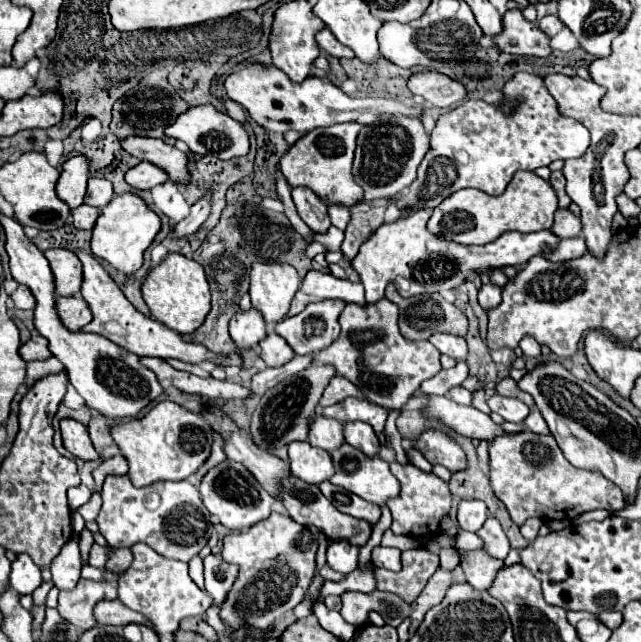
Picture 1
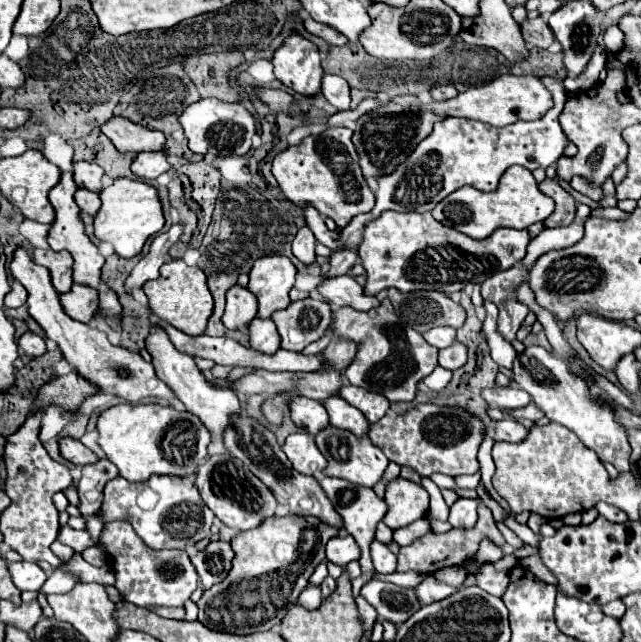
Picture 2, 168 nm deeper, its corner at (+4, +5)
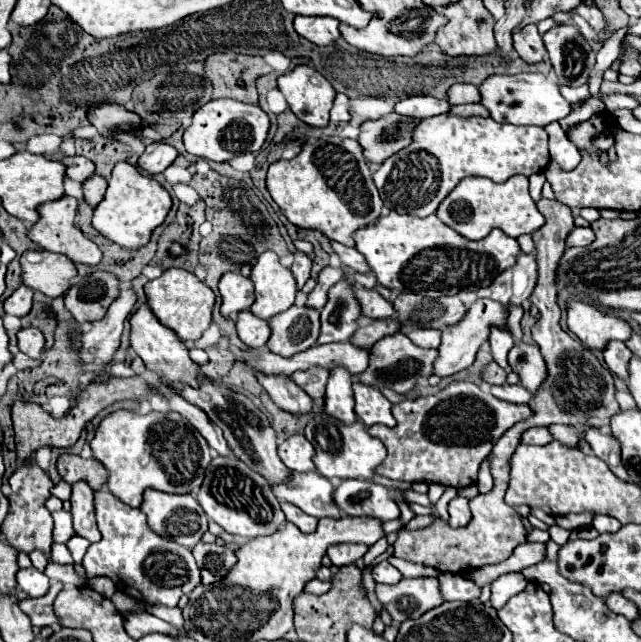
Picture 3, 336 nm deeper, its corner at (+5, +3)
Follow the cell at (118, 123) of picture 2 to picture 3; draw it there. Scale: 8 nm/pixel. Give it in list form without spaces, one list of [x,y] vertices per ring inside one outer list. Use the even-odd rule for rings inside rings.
[[[102,104],[98,108],[88,110],[88,120],[96,126],[96,130],[102,136],[108,136],[108,128],[116,128],[116,124],[128,124],[128,120],[132,120],[132,124],[136,124],[136,120],[142,120],[142,118],[138,114],[126,110],[124,106]]]

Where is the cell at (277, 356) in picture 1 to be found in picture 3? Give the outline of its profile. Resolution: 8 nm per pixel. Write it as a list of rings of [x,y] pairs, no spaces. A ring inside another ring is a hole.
[[[244,310],[244,312],[238,314],[236,328],[238,328],[240,340],[242,340],[246,346],[250,346],[250,348],[264,348],[264,346],[266,346],[268,336],[270,336],[268,322],[256,318],[250,310]]]

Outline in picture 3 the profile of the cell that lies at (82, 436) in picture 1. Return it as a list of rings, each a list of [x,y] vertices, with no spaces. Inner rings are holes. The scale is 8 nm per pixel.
[[[62,454],[56,462],[56,468],[58,468],[62,480],[66,480],[68,484],[86,480],[94,490],[98,490],[108,478],[106,468],[98,460],[82,458],[76,454]]]

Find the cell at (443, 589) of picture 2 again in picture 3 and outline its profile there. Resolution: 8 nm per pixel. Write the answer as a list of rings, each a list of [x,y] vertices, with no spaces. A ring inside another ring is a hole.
[[[438,574],[438,582],[444,600],[470,602],[470,600],[478,600],[480,596],[480,588],[474,582],[462,578],[460,574]]]

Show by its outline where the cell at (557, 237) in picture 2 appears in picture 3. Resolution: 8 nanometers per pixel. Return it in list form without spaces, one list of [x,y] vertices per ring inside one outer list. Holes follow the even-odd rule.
[[[574,228],[568,238],[566,238],[566,244],[568,246],[586,246],[594,240],[594,232],[590,228]]]

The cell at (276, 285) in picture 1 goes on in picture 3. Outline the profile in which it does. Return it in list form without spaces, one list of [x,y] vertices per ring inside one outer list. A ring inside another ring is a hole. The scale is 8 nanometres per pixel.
[[[274,252],[260,254],[252,268],[250,280],[256,288],[256,300],[252,312],[258,318],[270,320],[274,314],[288,310],[296,298],[296,280],[288,268],[284,268]]]

